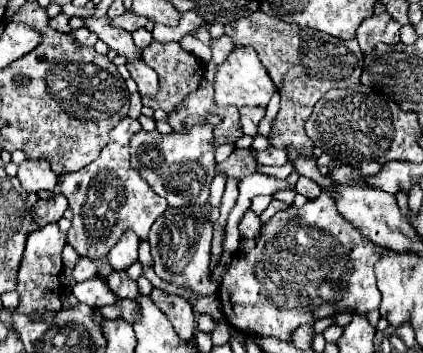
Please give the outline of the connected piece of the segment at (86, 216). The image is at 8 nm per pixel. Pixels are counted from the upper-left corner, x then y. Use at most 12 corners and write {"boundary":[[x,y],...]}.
{"boundary":[[122,119],[96,161],[62,177],[68,243],[104,259],[128,229],[146,241],[166,199],[130,167]]}

